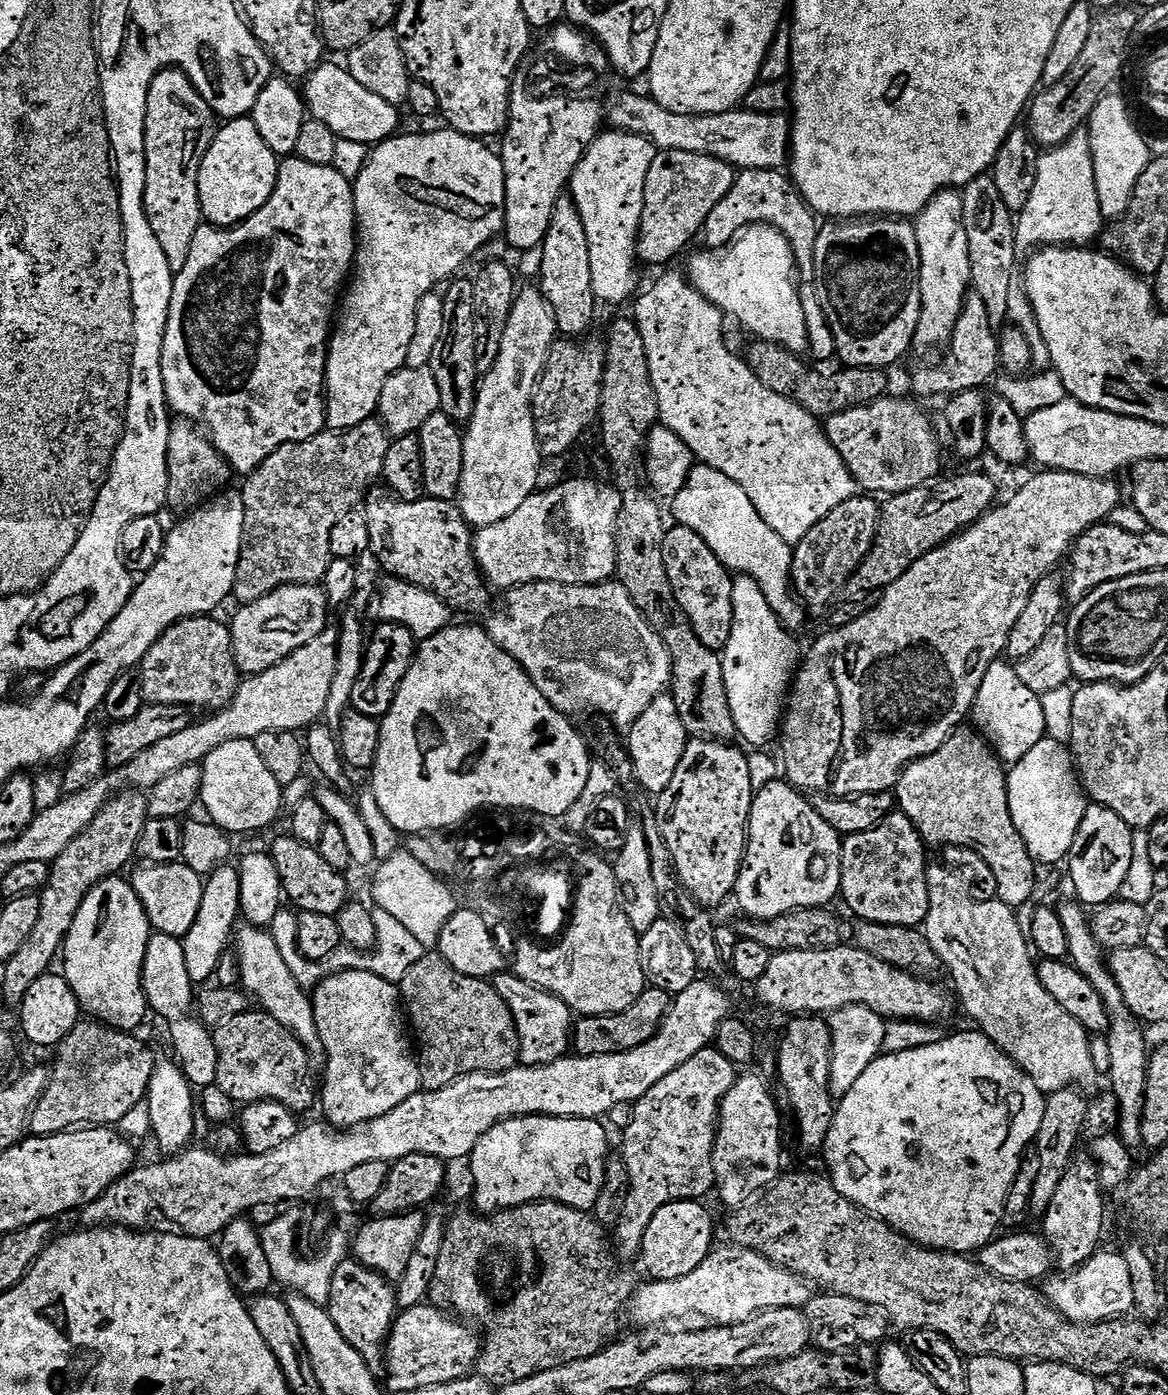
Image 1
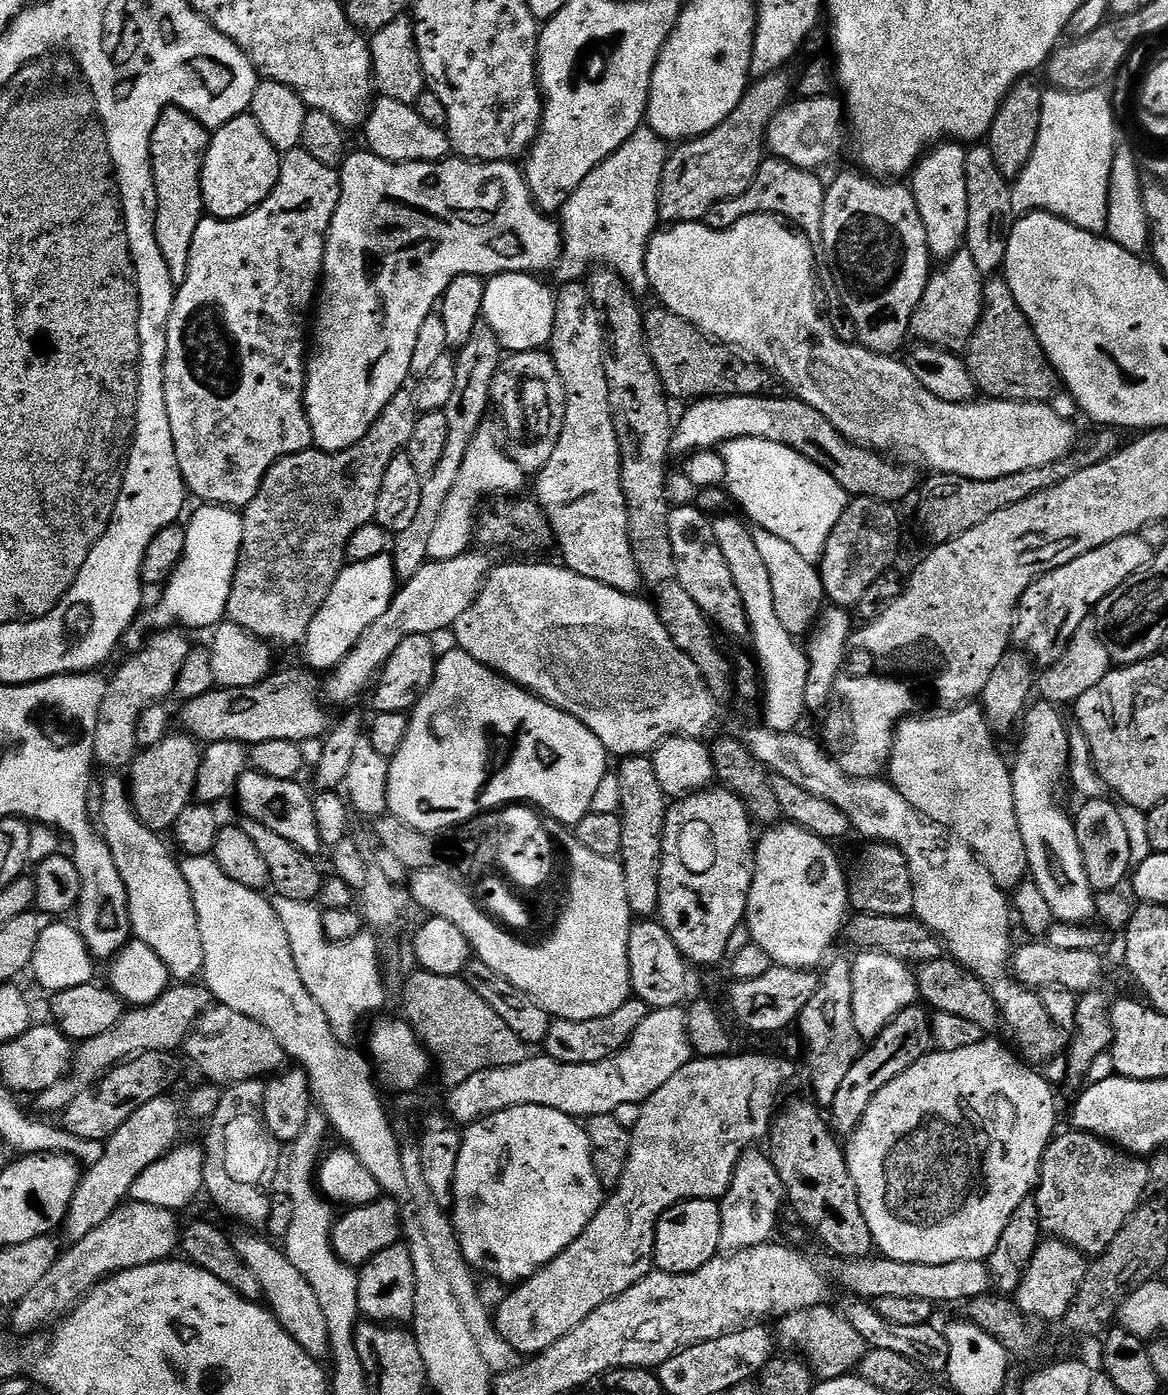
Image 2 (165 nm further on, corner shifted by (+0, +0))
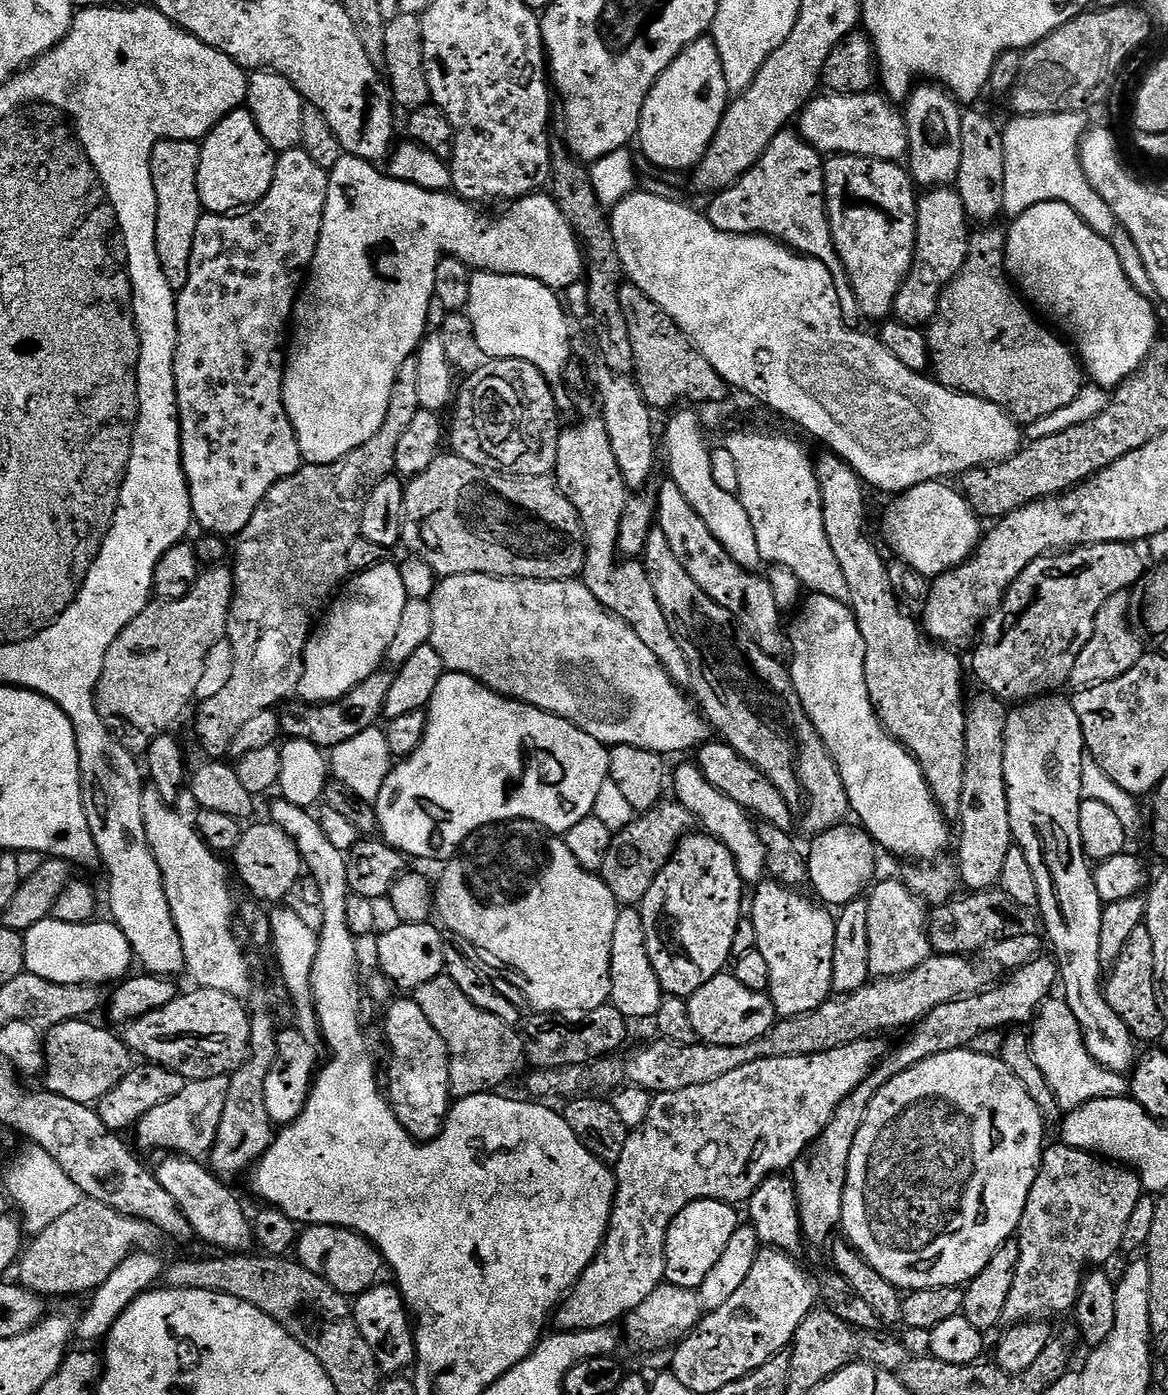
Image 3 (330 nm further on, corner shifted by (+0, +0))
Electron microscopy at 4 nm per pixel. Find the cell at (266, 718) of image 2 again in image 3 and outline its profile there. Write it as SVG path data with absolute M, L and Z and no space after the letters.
M387 670L370 674L370 678L366 678L366 682L354 686L354 690L350 694L332 704L289 703L283 709L285 712L282 712L280 716L280 727L283 735L293 740L314 742L319 748L331 750L334 746L348 741L349 738L362 734L362 730L377 727L384 715L386 698L390 695L393 677L393 673L391 671L388 673Z

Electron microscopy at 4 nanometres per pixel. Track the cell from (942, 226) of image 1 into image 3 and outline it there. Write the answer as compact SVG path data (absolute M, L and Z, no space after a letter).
M920 82L912 89L903 109L908 124L906 168L917 185L952 186L956 183L958 166L962 166L962 108L947 88L935 82Z

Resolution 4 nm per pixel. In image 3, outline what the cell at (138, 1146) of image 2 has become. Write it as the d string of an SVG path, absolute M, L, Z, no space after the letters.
M227 1076L187 1081L175 1098L154 1106L150 1114L139 1120L134 1129L137 1142L144 1148L161 1148L164 1154L207 1157L218 1138L218 1122L222 1122L222 1109L226 1107L226 1094L229 1091Z

